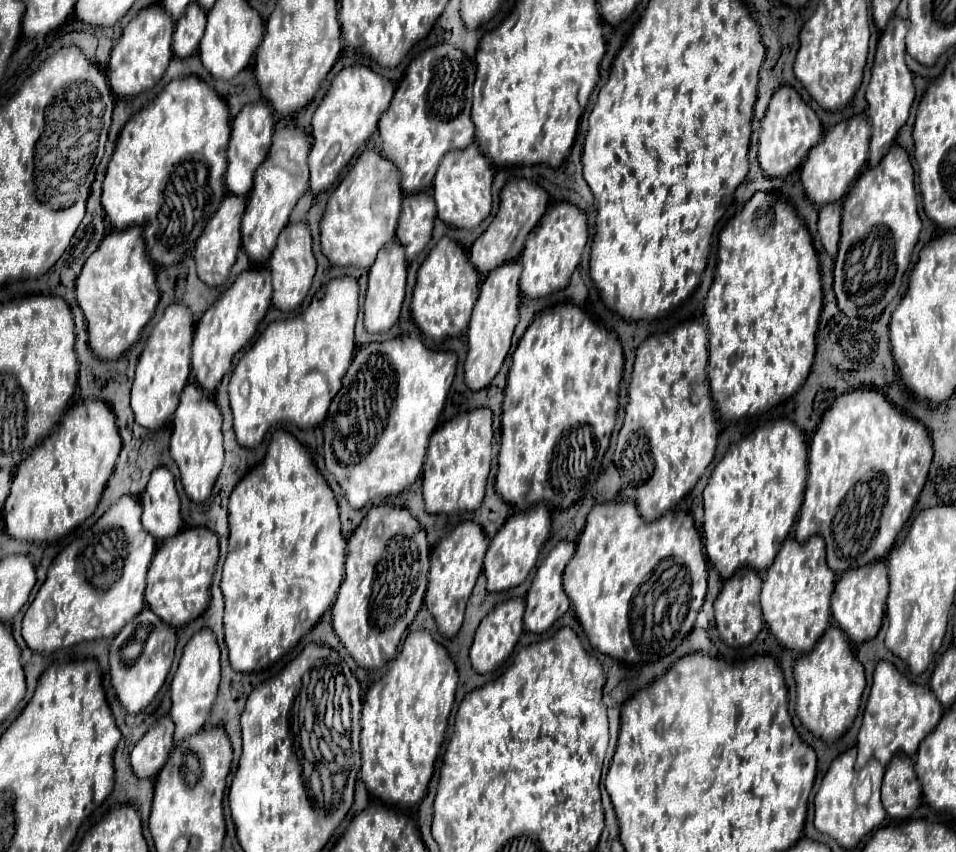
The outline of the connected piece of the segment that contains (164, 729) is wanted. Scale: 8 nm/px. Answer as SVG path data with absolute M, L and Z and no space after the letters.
M169 716L159 718L131 750L131 766L139 778L153 778L173 750L173 722Z

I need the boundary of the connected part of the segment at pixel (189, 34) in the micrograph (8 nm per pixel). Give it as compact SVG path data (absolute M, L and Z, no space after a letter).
M191 2L191 6L187 6L187 14L183 14L183 18L179 18L179 22L175 24L175 38L173 38L175 56L185 58L197 52L205 30L205 22L207 14L199 6L199 2Z

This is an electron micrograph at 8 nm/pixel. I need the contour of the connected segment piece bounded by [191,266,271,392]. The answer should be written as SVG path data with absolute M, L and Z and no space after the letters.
M253 266L243 270L235 284L225 290L211 308L199 318L195 326L191 358L193 358L193 374L195 380L203 390L213 392L215 386L221 382L225 372L231 366L233 356L251 340L259 322L263 320L267 308L271 304L271 272L267 266Z

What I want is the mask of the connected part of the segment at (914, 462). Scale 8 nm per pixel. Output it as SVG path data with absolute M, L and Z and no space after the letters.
M851 390L841 394L827 408L809 442L809 480L795 538L799 536L799 542L805 542L809 534L821 534L827 544L827 564L835 572L883 560L913 512L927 480L931 458L931 436L923 422L909 418L881 390Z

